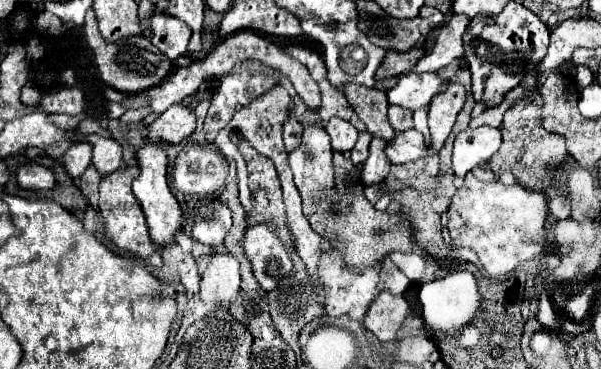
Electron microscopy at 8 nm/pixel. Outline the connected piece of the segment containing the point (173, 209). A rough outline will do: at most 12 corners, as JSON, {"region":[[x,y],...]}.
{"region":[[139,133],[133,181],[157,249],[175,243],[183,211],[167,185],[167,155]]}

